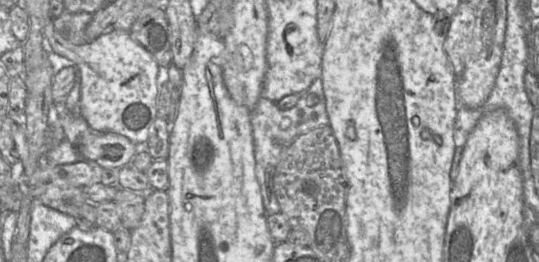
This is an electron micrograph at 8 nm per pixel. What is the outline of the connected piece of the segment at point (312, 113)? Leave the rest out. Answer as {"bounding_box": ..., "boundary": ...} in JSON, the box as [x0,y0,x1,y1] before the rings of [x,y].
{"bounding_box":[250,79,329,215],"boundary":[[[316,79],[300,95],[296,105],[287,110],[280,109],[276,102],[260,97],[256,106],[250,111],[250,118],[253,133],[255,174],[260,185],[265,212],[267,215],[272,215],[281,212],[280,204],[274,192],[273,177],[285,151],[304,133],[329,125],[322,79]]]}

